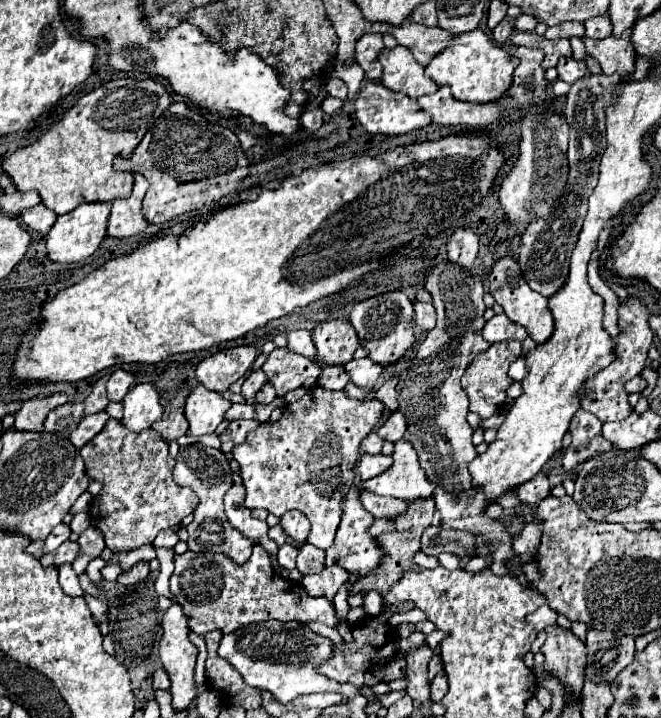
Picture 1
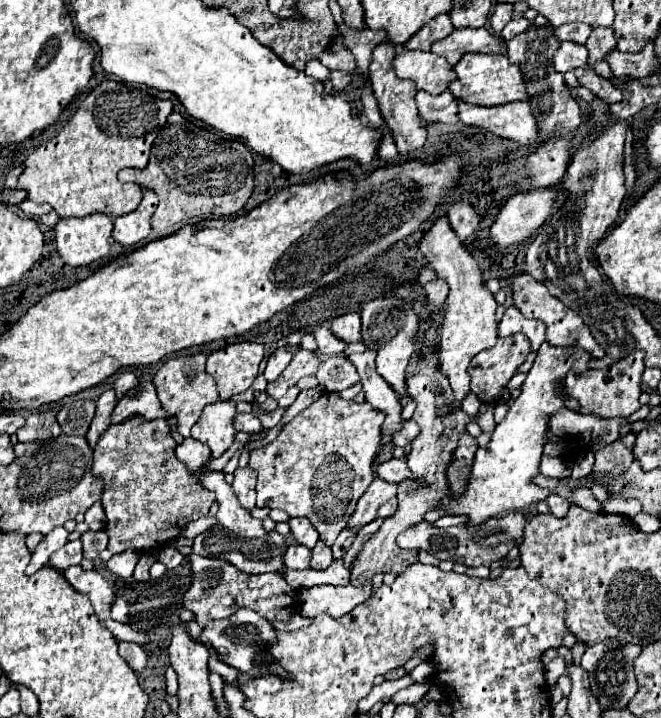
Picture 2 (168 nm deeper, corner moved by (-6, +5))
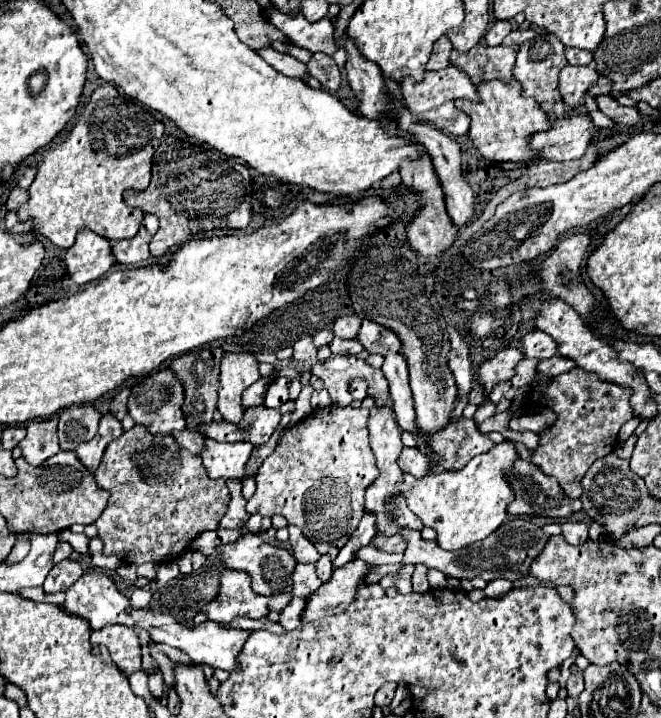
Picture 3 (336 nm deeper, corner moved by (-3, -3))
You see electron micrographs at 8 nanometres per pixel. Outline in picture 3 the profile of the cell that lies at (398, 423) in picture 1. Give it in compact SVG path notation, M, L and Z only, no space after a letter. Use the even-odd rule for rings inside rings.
M402 448L402 454L398 458L398 466L402 468L402 472L408 472L416 478L426 476L428 472L428 456L422 454L418 448Z

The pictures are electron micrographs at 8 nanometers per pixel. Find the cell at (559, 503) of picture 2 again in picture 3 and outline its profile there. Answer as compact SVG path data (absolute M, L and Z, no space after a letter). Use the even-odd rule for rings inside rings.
M568 520L562 524L562 536L572 544L580 544L580 542L584 542L584 538L588 538L588 524Z

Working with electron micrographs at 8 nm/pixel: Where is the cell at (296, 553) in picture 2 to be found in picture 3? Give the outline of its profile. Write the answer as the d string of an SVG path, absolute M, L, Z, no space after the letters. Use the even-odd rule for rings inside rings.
M296 564L292 572L292 592L296 596L310 596L318 590L322 580L316 576L314 564Z

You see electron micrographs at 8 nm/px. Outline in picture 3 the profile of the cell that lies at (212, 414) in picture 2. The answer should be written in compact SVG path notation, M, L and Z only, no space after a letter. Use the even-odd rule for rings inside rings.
M204 438L202 460L210 478L242 478L244 466L250 458L250 442L216 442Z

